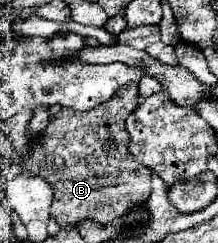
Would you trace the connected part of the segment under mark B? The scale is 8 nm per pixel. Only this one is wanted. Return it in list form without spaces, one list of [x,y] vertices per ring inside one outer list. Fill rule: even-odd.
[[[127,83],[115,91],[111,99],[101,103],[99,107],[79,113],[73,109],[63,109],[55,119],[49,121],[49,127],[35,139],[31,139],[31,153],[23,161],[25,171],[35,173],[53,185],[55,197],[51,205],[51,217],[61,227],[75,227],[83,219],[93,219],[101,225],[111,223],[115,217],[125,215],[129,209],[135,209],[147,203],[151,195],[151,169],[143,167],[143,163],[135,161],[127,149],[129,135],[125,131],[125,119],[137,107],[137,83]]]

